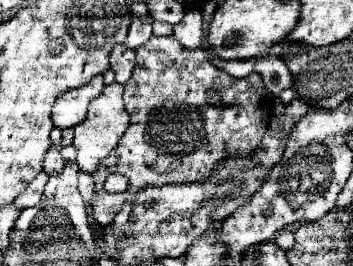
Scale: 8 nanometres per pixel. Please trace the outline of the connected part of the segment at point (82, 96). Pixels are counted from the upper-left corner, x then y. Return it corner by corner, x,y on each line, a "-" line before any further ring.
97,75
87,85
71,89
59,96
55,107
53,107
53,123
55,123
55,127
67,129
67,127
79,125
87,115
89,101
95,99
97,95
101,95
103,87
105,87
103,75

